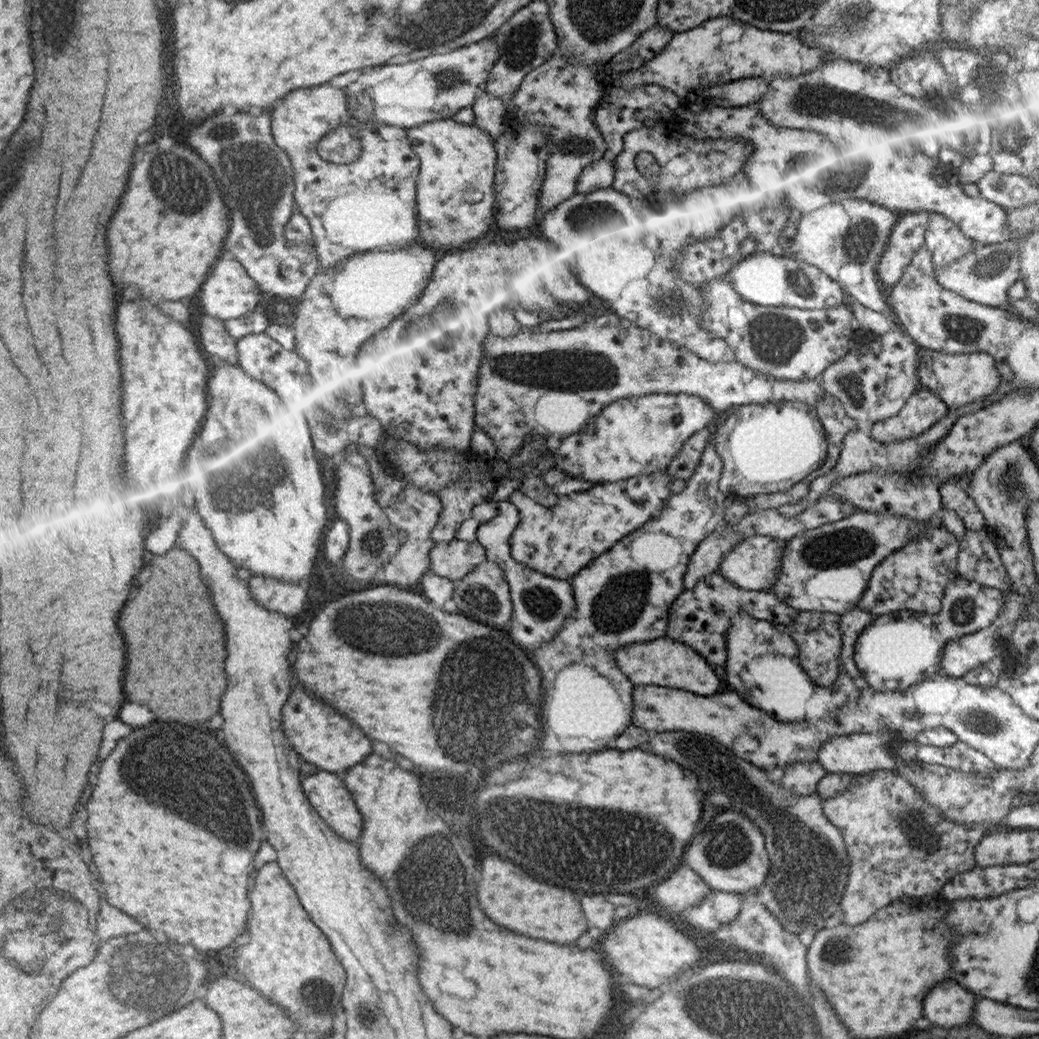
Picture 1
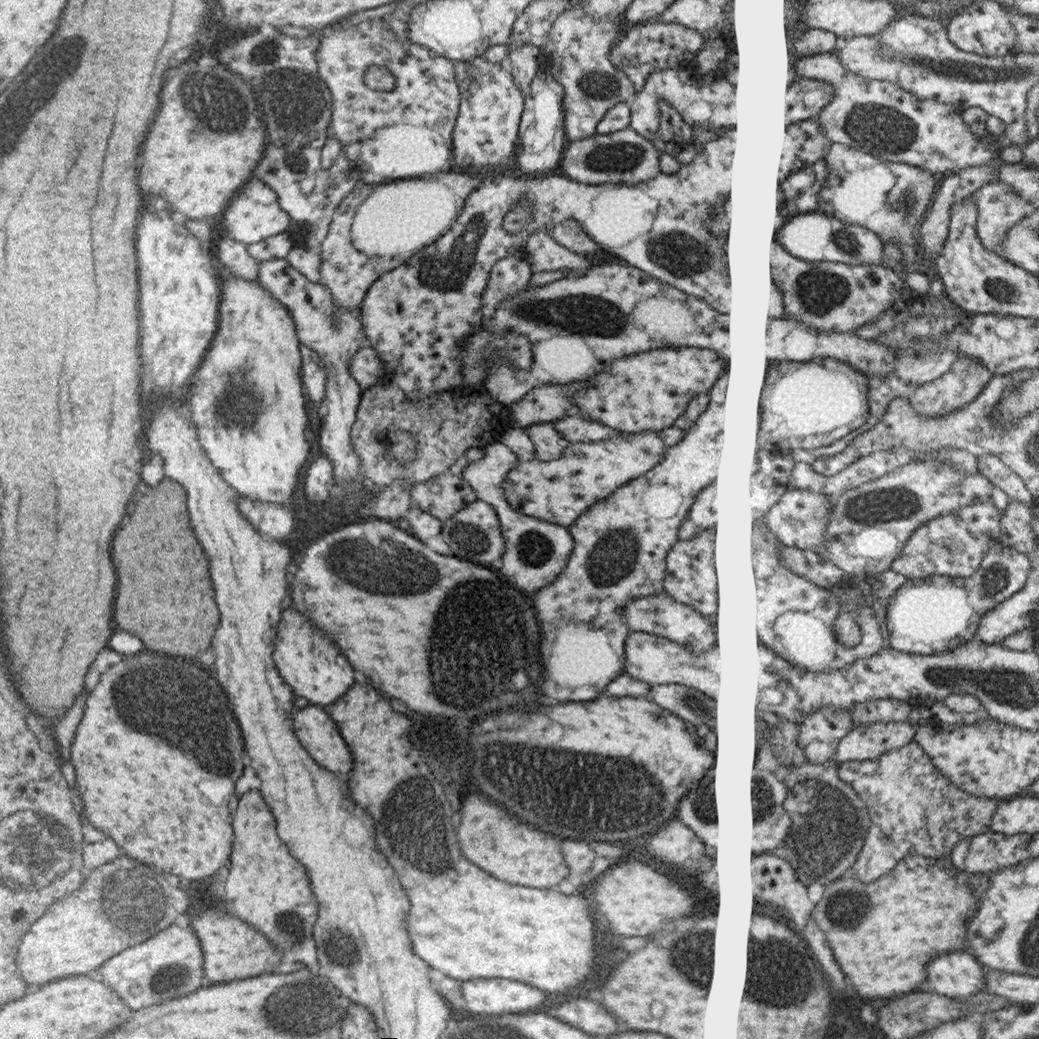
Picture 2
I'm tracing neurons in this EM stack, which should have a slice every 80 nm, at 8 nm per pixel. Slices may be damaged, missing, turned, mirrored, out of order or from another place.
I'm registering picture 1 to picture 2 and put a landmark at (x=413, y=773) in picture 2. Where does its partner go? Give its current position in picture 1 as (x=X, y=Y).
(x=427, y=835)

